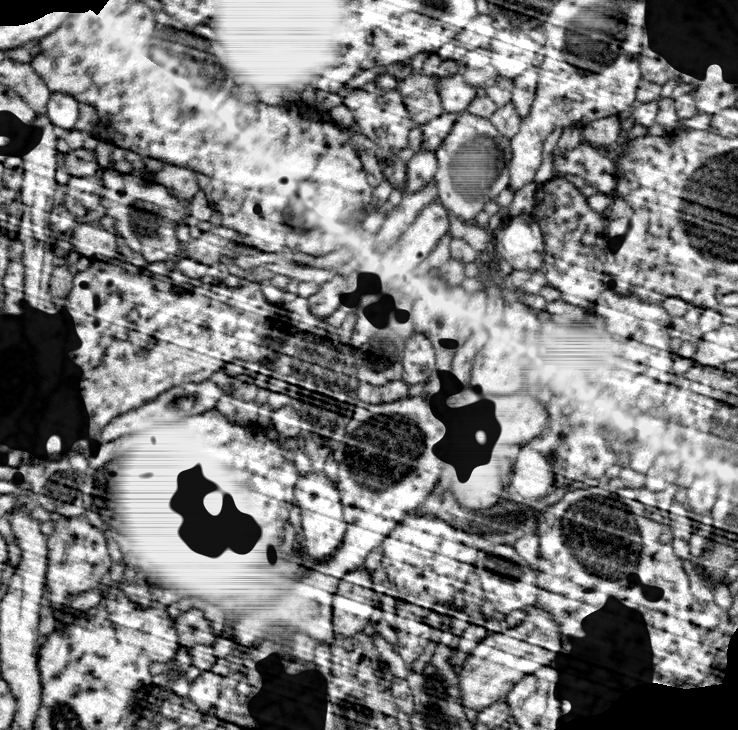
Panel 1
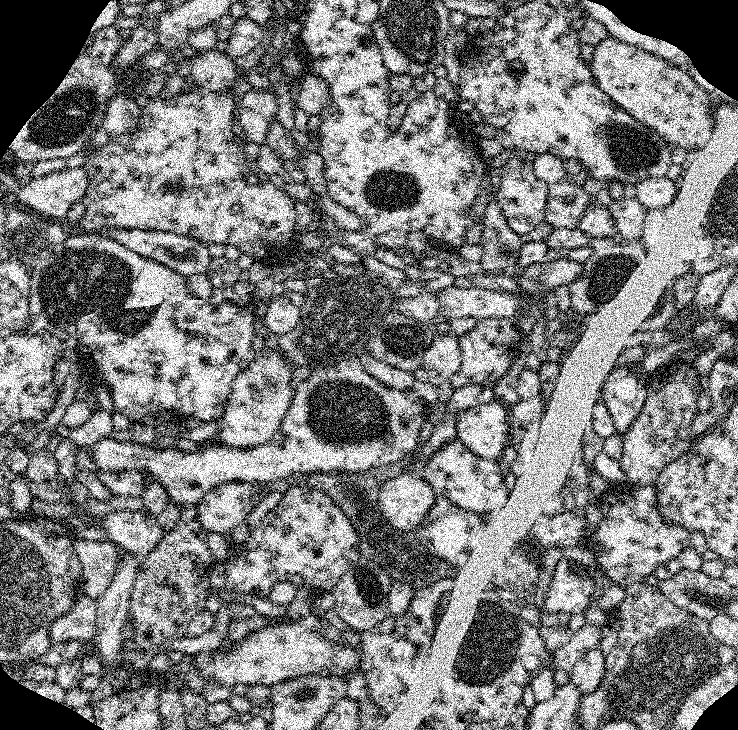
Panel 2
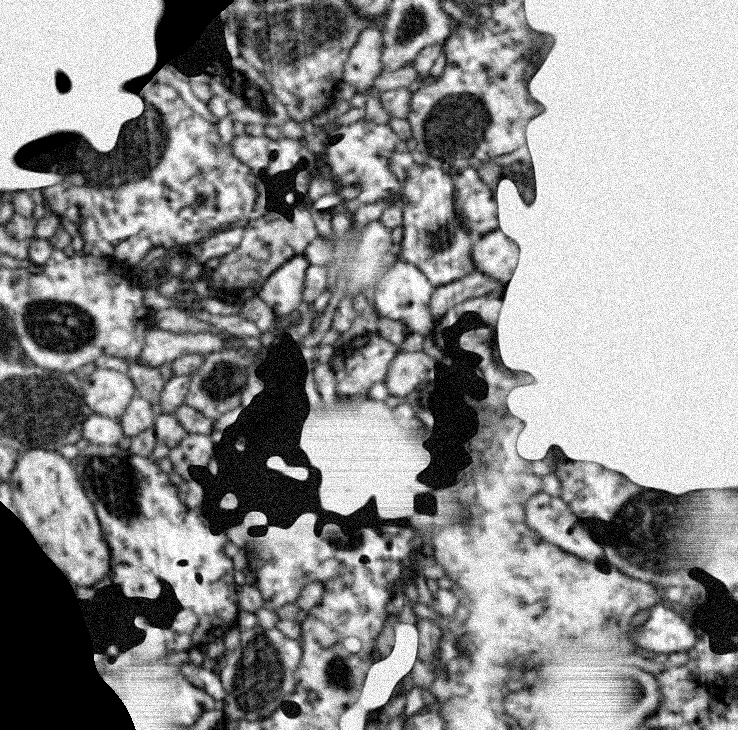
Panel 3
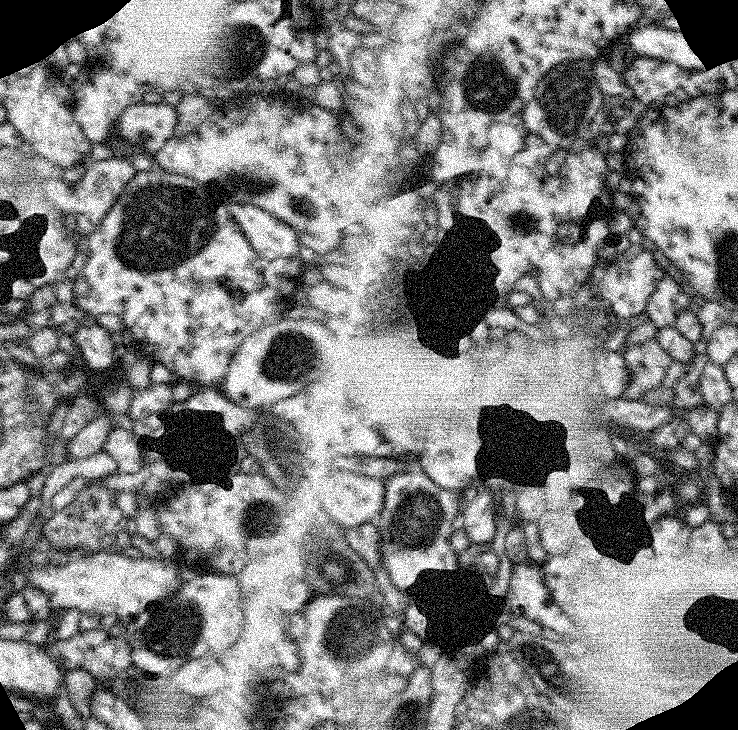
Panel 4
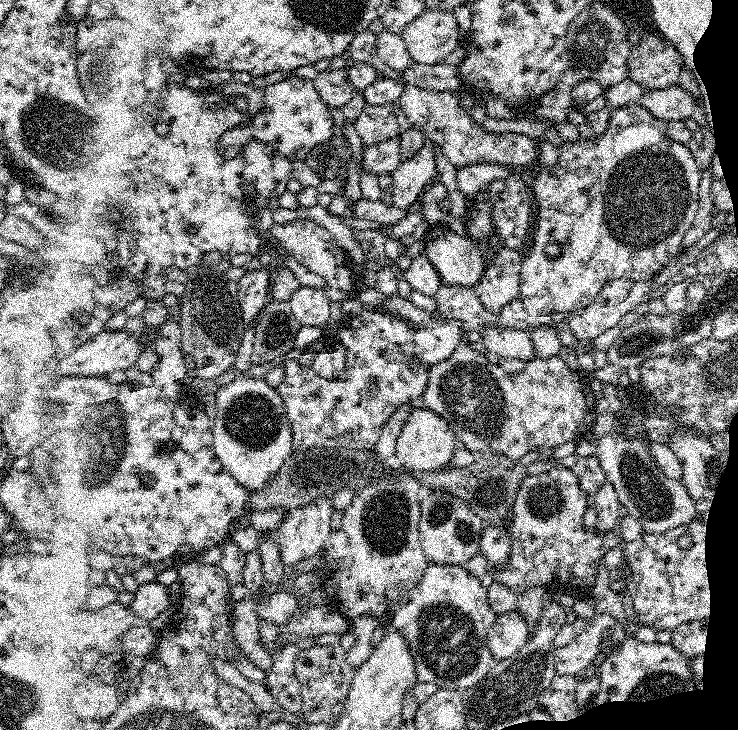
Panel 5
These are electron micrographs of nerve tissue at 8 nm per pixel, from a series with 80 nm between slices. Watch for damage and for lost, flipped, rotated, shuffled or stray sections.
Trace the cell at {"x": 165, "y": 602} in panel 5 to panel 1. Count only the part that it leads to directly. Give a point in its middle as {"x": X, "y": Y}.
{"x": 392, "y": 454}

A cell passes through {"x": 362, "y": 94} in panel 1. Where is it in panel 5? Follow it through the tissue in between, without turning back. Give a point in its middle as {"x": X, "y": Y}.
{"x": 295, "y": 121}

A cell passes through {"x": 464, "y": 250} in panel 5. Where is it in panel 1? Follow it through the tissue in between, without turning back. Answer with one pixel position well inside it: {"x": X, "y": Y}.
{"x": 520, "y": 242}

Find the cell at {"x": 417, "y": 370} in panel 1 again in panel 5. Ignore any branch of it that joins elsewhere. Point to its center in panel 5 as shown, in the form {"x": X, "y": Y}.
{"x": 312, "y": 307}

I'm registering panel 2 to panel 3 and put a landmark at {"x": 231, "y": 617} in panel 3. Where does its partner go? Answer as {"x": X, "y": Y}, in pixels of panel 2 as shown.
{"x": 459, "y": 69}

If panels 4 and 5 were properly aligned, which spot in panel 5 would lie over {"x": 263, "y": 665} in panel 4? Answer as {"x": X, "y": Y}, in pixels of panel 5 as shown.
{"x": 540, "y": 590}

